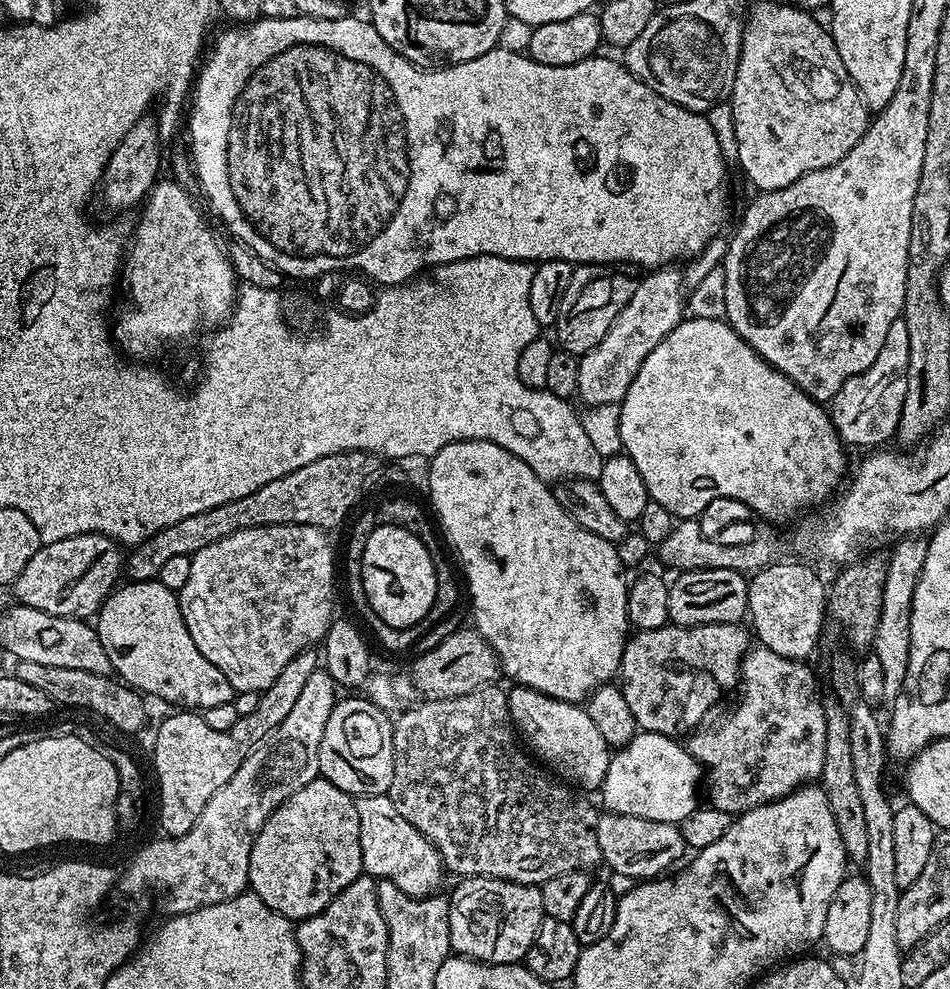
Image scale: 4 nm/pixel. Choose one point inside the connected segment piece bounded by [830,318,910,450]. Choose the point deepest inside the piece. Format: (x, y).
(865, 412)

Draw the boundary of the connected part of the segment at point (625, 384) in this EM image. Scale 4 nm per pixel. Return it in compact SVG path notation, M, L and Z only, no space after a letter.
M661 266L649 271L645 275L648 277L637 283L630 302L622 306L618 318L610 322L606 338L602 338L594 350L580 357L576 396L584 399L585 405L619 404L626 390L630 390L630 382L634 382L642 362L650 358L650 350L680 325L686 312L686 280L678 269L676 266Z

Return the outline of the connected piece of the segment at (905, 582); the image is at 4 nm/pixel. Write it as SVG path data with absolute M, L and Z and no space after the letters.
M913 534L899 539L894 552L888 556L886 584L883 586L883 610L880 615L875 642L872 647L882 665L885 675L885 699L894 700L900 693L902 682L906 678L909 665L910 648L910 610L912 609L914 590L921 576L922 565L926 560L928 539L922 534Z

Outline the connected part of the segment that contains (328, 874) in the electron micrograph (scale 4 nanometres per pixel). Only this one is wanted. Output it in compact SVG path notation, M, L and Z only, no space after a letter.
M317 778L310 781L302 790L290 794L274 814L262 826L250 850L250 870L248 883L270 910L287 916L293 922L307 920L318 914L350 882L364 872L362 849L359 842L359 818L355 810L356 801L348 792L338 790L329 780Z

